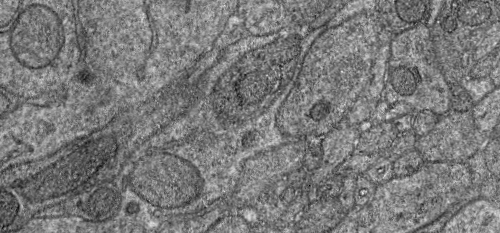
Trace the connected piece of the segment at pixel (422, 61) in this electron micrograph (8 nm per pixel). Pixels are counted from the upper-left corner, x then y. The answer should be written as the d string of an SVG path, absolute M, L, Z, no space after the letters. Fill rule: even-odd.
M420 24L395 34L390 42L391 55L387 65L383 99L389 103L407 103L415 111L431 111L443 116L451 111L451 85L437 62L431 28Z

